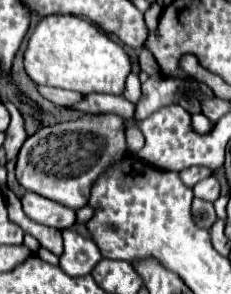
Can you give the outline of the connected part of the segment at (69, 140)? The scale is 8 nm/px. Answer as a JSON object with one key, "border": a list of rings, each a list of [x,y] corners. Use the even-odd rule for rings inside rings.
{"border":[[[112,114],[86,116],[74,122],[60,122],[28,136],[16,162],[18,182],[34,194],[78,210],[88,204],[92,182],[98,174],[122,154],[128,154],[124,142],[124,118]],[[94,120],[94,122],[88,122]]]}

